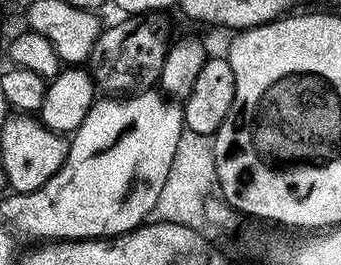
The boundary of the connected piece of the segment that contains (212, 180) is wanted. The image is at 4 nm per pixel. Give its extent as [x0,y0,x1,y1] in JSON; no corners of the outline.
[154,128,216,231]

